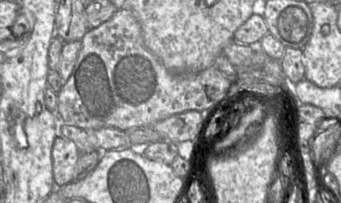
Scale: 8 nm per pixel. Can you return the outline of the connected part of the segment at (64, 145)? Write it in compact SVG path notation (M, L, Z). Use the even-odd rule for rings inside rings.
M57 136L52 147L53 178L56 187L75 181L75 169L81 155L71 140Z

